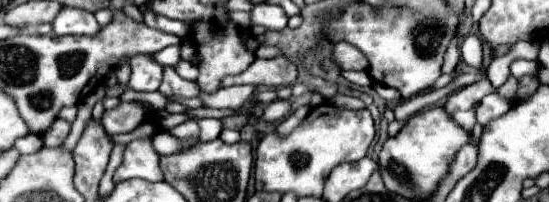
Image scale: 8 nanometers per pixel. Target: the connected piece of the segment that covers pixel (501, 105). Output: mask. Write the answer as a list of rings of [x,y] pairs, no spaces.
[[[497,93],[485,96],[476,108],[476,120],[481,126],[487,126],[495,118],[503,116],[511,108],[511,102]]]

